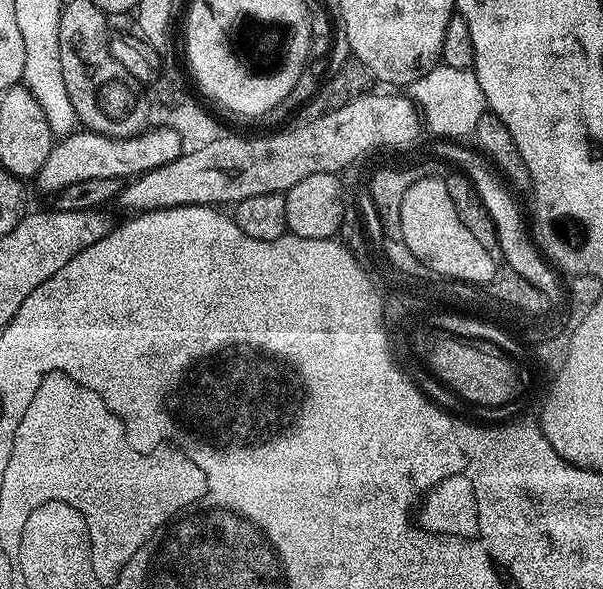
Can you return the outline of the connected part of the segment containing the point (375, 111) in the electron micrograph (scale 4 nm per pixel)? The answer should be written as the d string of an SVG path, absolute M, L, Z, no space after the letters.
M368 93L359 96L355 100L349 101L347 105L342 105L339 109L333 112L327 112L319 119L310 121L303 121L300 127L291 127L288 131L284 129L276 130L276 135L259 135L256 139L246 139L243 135L231 135L231 133L224 133L219 140L210 142L209 145L203 146L200 150L192 152L184 151L173 161L169 161L165 165L161 165L157 169L149 169L144 175L136 175L130 181L124 182L118 188L117 200L124 207L125 210L131 211L127 213L142 213L145 211L157 211L161 207L210 207L212 205L223 205L219 203L228 203L234 205L245 201L245 197L257 197L257 193L286 193L290 187L297 185L297 181L305 181L305 177L309 177L313 173L339 173L342 172L342 167L350 165L354 159L362 157L366 151L375 151L378 147L403 147L406 143L411 143L419 135L419 125L421 129L421 112L419 107L412 102L406 94L403 95L375 95L375 93Z

